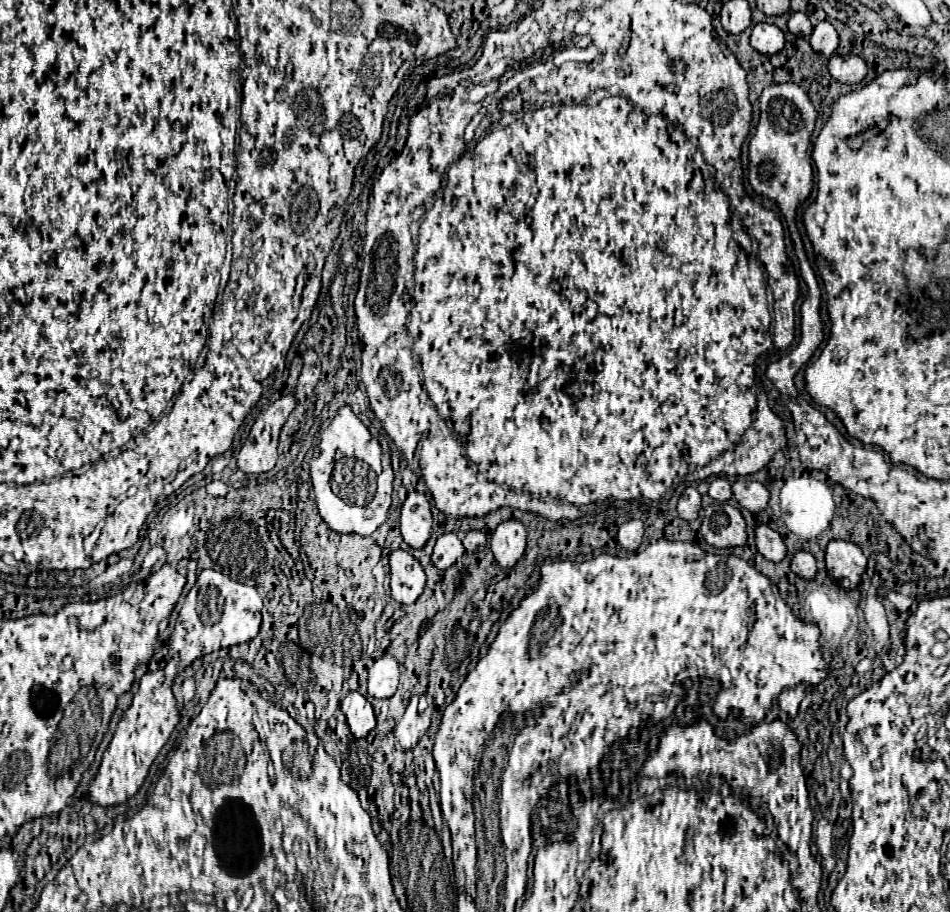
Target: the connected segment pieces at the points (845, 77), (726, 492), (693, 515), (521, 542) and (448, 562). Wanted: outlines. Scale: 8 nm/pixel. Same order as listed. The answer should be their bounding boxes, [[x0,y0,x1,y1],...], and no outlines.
[[827,53,867,83],[709,477,731,501],[677,487,701,521],[491,519,525,567],[431,533,465,569]]

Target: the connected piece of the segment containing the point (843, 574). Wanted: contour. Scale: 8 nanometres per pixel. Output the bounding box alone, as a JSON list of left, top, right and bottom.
[825,539,867,589]

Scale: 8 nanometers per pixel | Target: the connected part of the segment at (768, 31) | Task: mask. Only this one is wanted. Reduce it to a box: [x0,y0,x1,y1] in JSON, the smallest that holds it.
[751,23,785,55]

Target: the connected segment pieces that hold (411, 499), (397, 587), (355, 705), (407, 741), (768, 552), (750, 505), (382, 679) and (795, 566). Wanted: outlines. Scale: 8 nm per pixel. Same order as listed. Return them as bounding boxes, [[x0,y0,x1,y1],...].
[[401,491,431,549],[389,549,425,603],[341,691,375,739],[395,703,433,749],[755,523,785,561],[733,479,769,513],[369,653,399,699],[791,551,815,579]]

